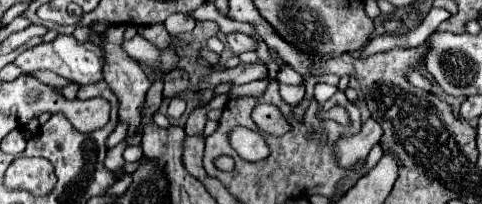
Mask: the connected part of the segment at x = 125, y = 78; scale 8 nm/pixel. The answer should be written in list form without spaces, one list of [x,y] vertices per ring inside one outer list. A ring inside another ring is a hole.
[[[112,25],[106,31],[106,43],[102,45],[104,51],[110,51],[110,59],[106,59],[106,71],[104,71],[104,81],[108,83],[108,87],[114,91],[114,95],[118,97],[118,115],[120,121],[128,123],[128,135],[126,135],[126,145],[138,145],[142,141],[140,135],[140,109],[142,109],[142,97],[146,95],[146,91],[150,89],[150,79],[146,77],[144,69],[126,55],[126,51],[120,47],[122,37],[124,37],[126,25]]]

